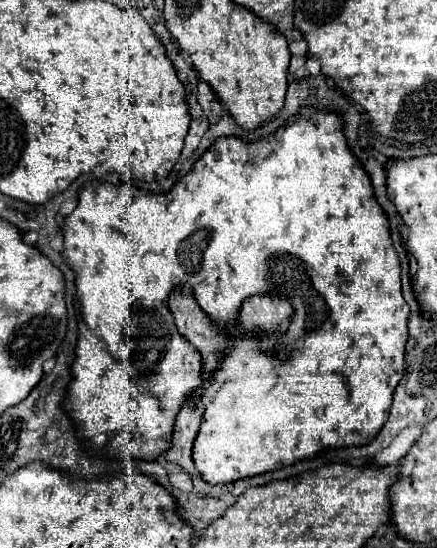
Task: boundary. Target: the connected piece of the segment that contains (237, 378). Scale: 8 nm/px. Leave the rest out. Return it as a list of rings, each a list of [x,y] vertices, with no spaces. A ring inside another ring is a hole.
[[[326,109],[326,111],[298,111],[298,115],[290,117],[284,127],[278,127],[276,133],[268,135],[268,143],[264,143],[264,139],[258,139],[258,141],[252,141],[252,143],[246,143],[244,139],[240,137],[220,137],[216,139],[204,153],[202,157],[194,163],[192,171],[188,175],[184,175],[168,193],[164,195],[154,195],[146,189],[138,189],[138,187],[132,187],[132,185],[114,185],[114,183],[108,183],[108,181],[98,181],[96,185],[94,183],[86,183],[80,191],[78,191],[78,205],[76,209],[64,219],[64,225],[62,225],[62,235],[64,235],[64,259],[68,261],[68,265],[76,271],[76,295],[80,297],[80,333],[78,333],[78,345],[76,345],[76,359],[72,363],[72,381],[70,381],[70,387],[68,387],[68,397],[66,397],[66,411],[70,411],[70,417],[74,419],[74,427],[78,427],[78,435],[82,435],[82,439],[88,441],[86,447],[102,447],[107,449],[111,456],[116,455],[132,455],[132,457],[138,457],[138,459],[158,459],[164,451],[170,449],[170,439],[172,439],[172,427],[174,427],[174,419],[180,411],[180,405],[184,403],[184,399],[190,395],[190,391],[194,391],[198,385],[200,385],[200,373],[202,373],[202,357],[200,357],[200,351],[196,347],[190,347],[190,343],[184,343],[184,337],[178,333],[176,325],[174,325],[174,319],[170,315],[170,309],[168,309],[168,295],[174,287],[188,287],[192,289],[194,297],[198,299],[198,305],[204,307],[204,311],[214,319],[214,323],[222,325],[222,329],[226,333],[230,333],[234,337],[234,341],[226,348],[226,355],[224,355],[224,361],[218,365],[218,369],[214,371],[214,381],[212,385],[204,391],[202,395],[202,403],[206,407],[204,411],[204,417],[202,417],[202,425],[200,425],[200,431],[196,435],[196,441],[194,441],[194,453],[192,453],[192,459],[196,463],[196,469],[202,473],[202,479],[208,481],[208,483],[230,483],[230,481],[238,481],[238,479],[244,479],[244,477],[252,477],[252,475],[260,475],[260,473],[266,473],[266,471],[274,471],[274,469],[282,469],[282,467],[288,467],[292,465],[294,461],[298,459],[306,459],[306,457],[314,457],[318,451],[326,449],[326,447],[350,447],[350,445],[364,445],[364,443],[370,443],[378,431],[382,429],[382,425],[386,423],[388,419],[388,411],[390,411],[390,405],[392,405],[392,393],[394,393],[394,387],[398,385],[398,381],[402,379],[402,373],[404,373],[404,345],[408,341],[408,317],[410,317],[410,307],[408,303],[404,301],[402,297],[402,287],[400,287],[400,259],[398,259],[398,253],[394,251],[394,245],[392,245],[392,237],[390,237],[390,223],[388,223],[388,217],[384,213],[384,209],[380,207],[380,203],[376,201],[374,197],[374,187],[372,187],[372,181],[370,181],[370,175],[366,173],[364,165],[356,159],[356,155],[352,153],[352,149],[348,147],[346,143],[346,135],[344,135],[344,119],[338,111],[334,109]],[[260,293],[266,293],[266,295],[278,295],[282,299],[288,299],[290,305],[294,307],[294,319],[286,331],[286,335],[280,337],[278,345],[272,347],[272,349],[253,349],[253,336],[250,333],[242,331],[236,328],[236,315],[238,315],[238,309],[242,305],[244,299],[252,297],[252,295],[260,295]]]

